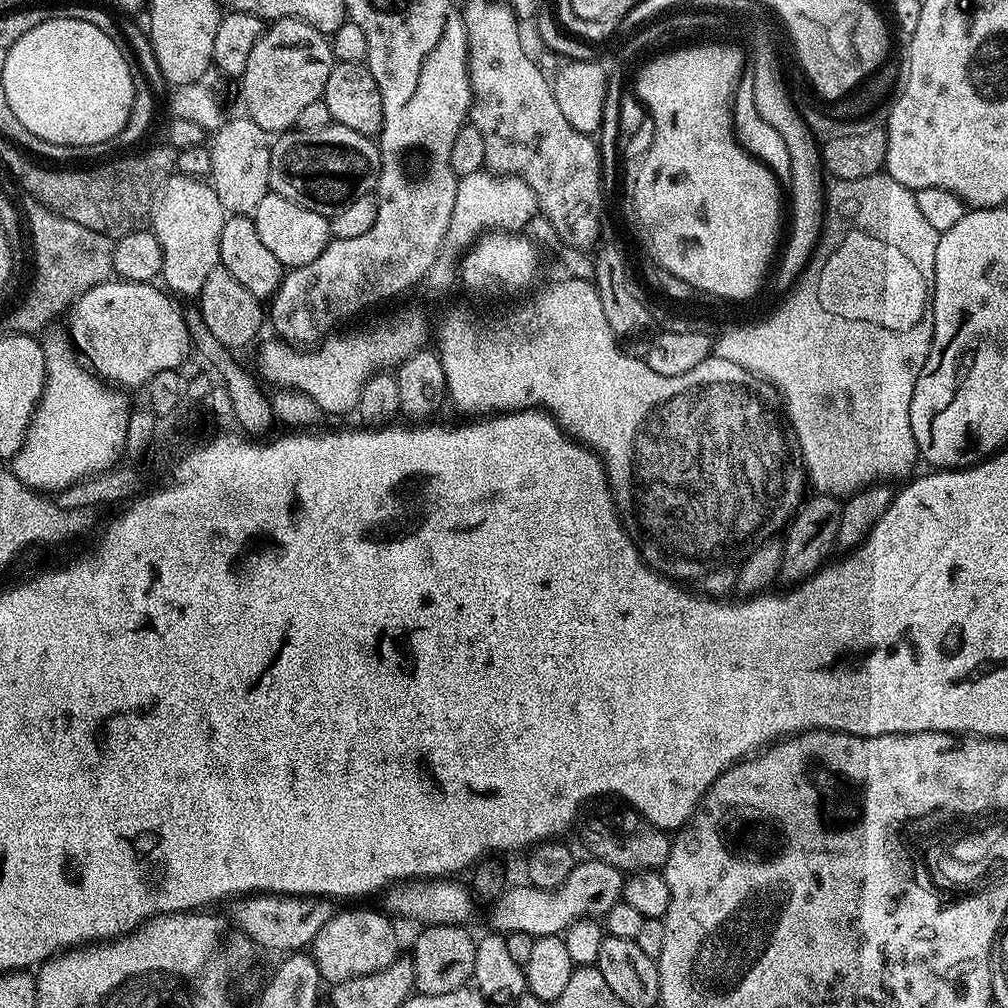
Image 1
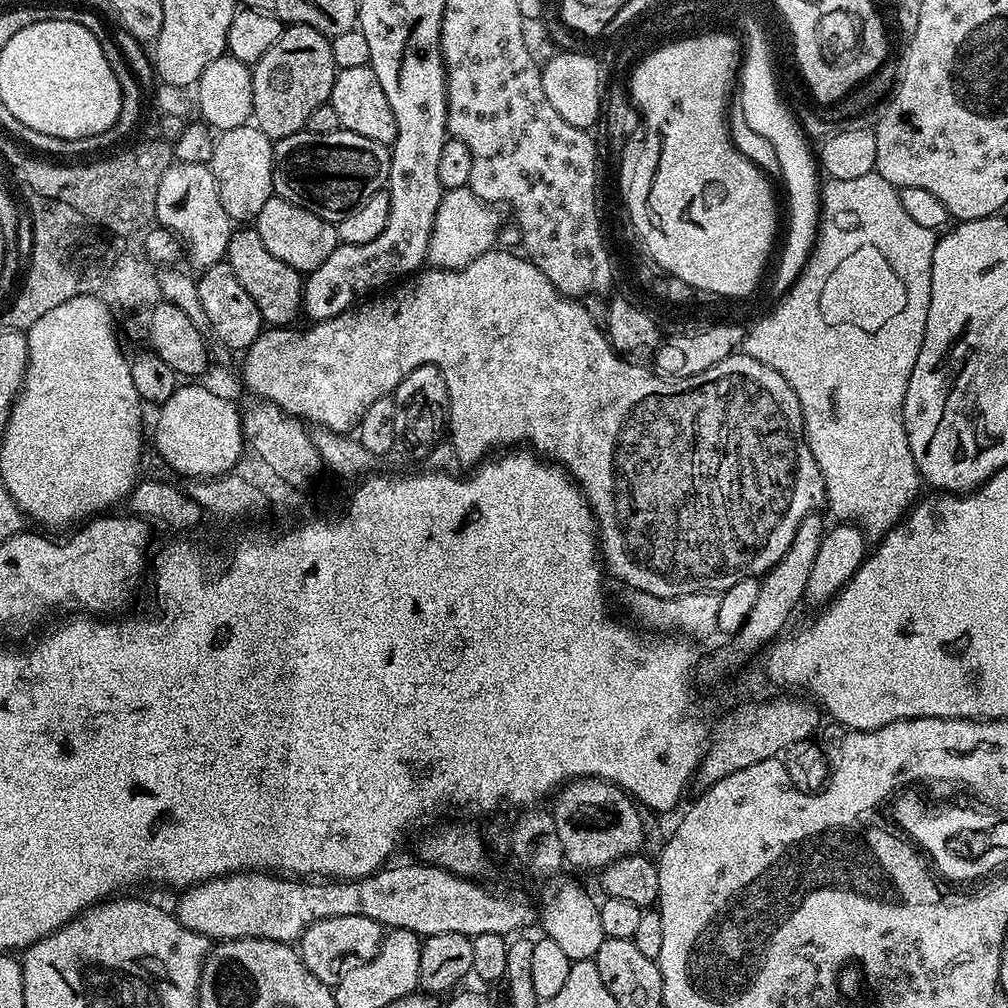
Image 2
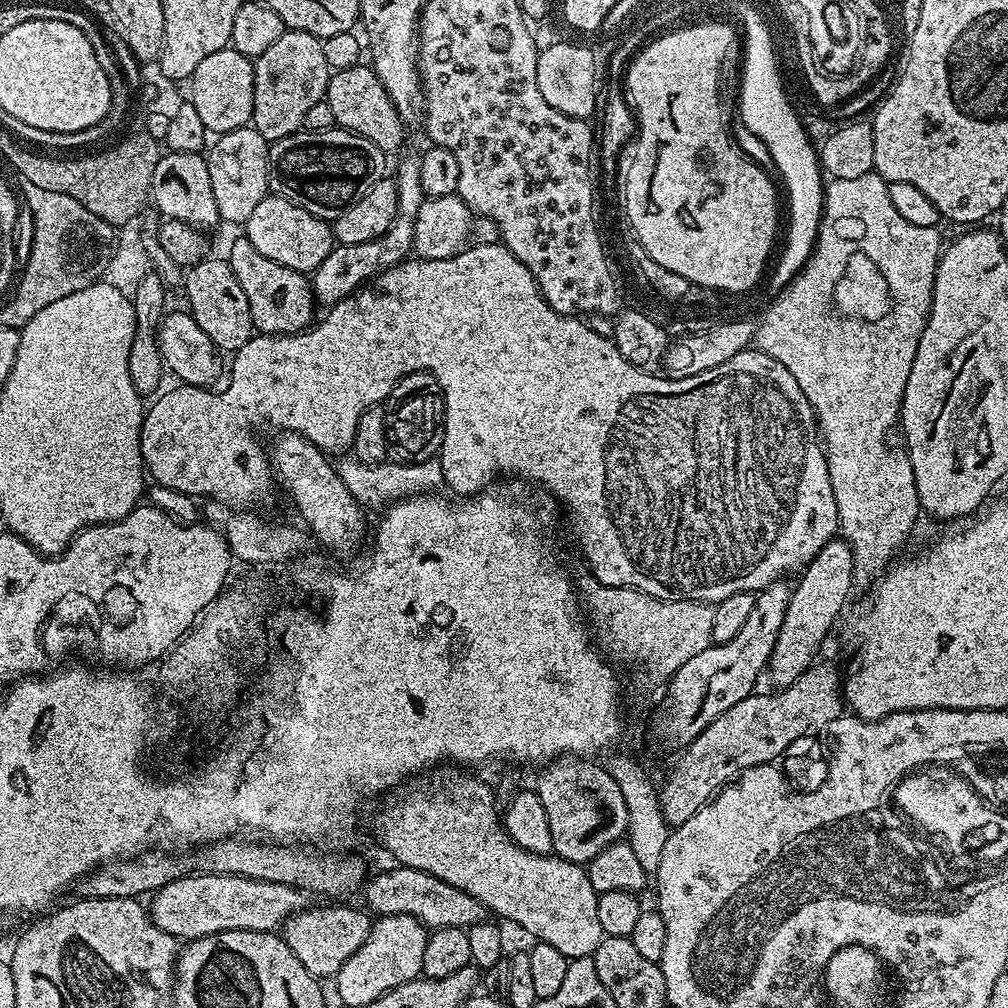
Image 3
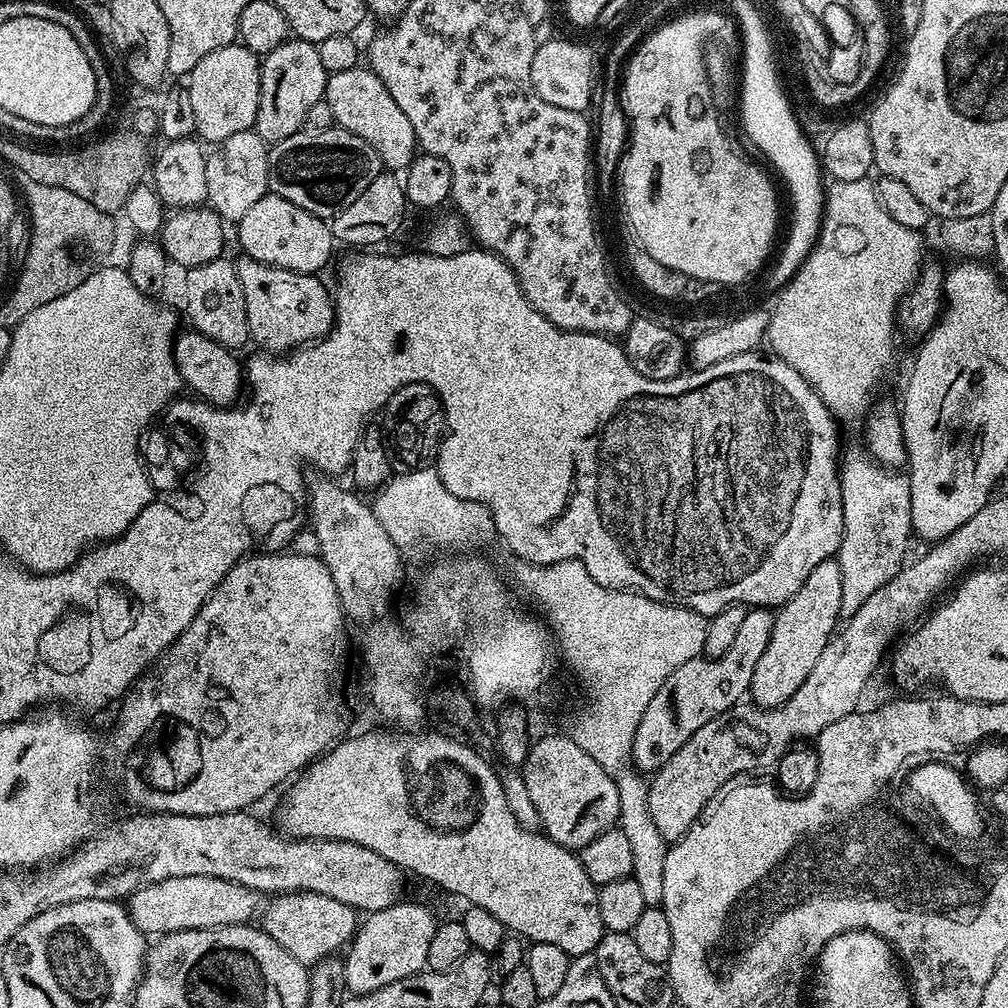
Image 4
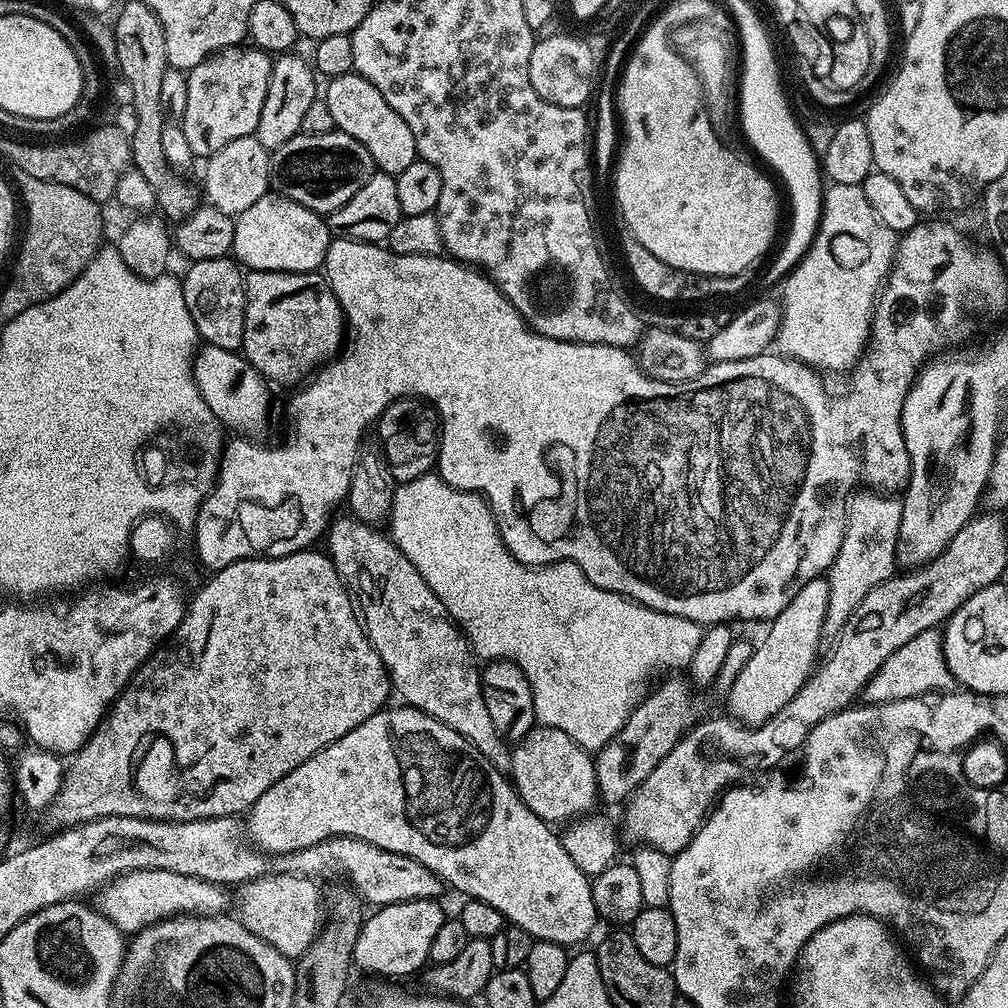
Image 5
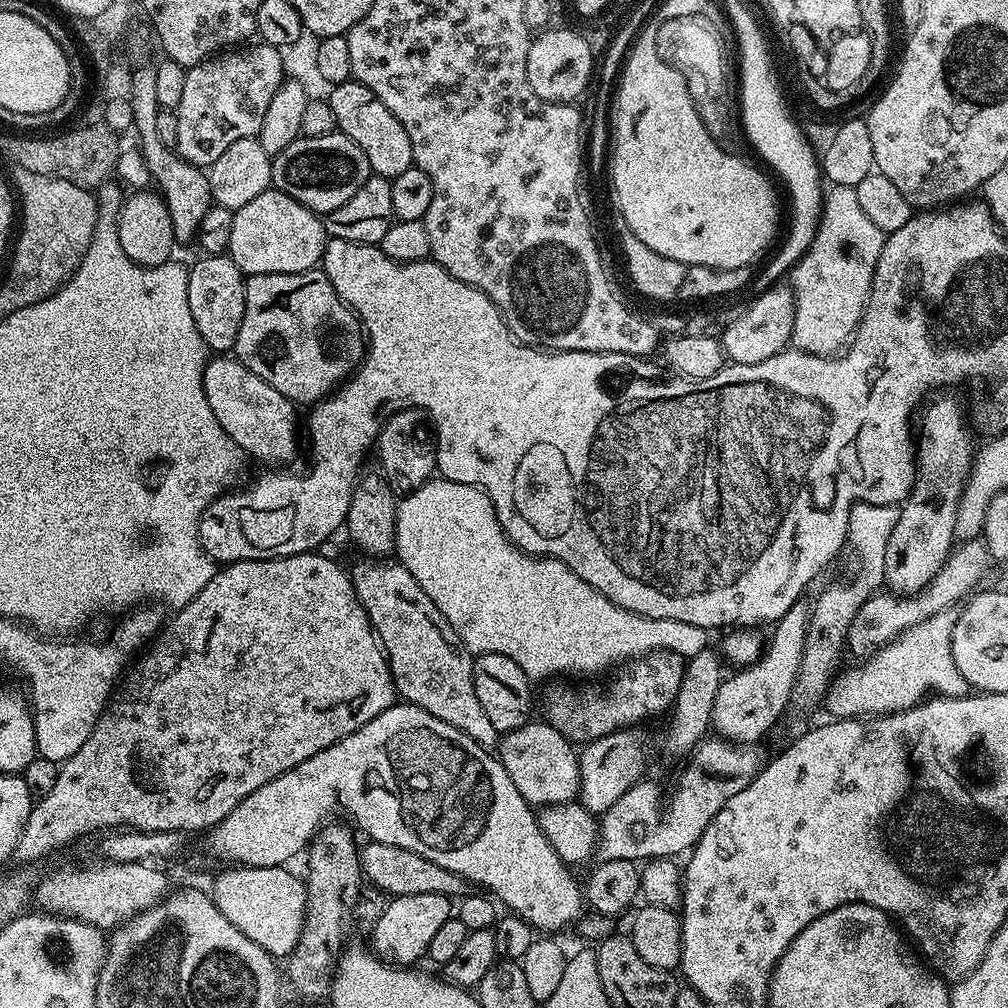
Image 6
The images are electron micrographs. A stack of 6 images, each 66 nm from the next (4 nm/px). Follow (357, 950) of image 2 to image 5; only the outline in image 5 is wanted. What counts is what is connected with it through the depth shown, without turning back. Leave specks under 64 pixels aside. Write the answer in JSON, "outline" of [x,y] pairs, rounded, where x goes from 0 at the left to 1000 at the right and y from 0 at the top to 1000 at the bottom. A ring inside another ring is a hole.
{"outline":[[[279,865],[258,869],[237,878],[232,897],[238,900],[236,912],[260,935],[272,938],[282,948],[297,950],[317,928],[323,916],[323,889],[318,878],[307,869],[293,869],[291,865]]]}

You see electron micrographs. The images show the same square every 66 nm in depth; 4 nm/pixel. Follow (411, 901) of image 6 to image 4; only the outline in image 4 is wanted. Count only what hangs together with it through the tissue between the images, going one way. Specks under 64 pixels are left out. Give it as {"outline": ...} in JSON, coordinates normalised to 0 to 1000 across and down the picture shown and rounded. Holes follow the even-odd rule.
{"outline":[[[388,897],[383,903],[366,905],[356,914],[353,928],[344,938],[341,953],[341,980],[346,985],[358,988],[364,984],[375,982],[379,978],[387,978],[387,974],[395,974],[395,970],[407,970],[407,966],[415,966],[425,960],[423,945],[427,943],[427,935],[431,932],[431,923],[435,910],[421,897]]]}

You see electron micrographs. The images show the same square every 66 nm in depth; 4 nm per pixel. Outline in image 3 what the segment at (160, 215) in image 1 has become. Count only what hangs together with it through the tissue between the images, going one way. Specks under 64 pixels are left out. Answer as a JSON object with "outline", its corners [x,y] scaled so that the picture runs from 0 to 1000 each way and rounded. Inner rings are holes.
{"outline":[[[169,151],[160,154],[157,165],[153,167],[150,201],[160,210],[160,215],[180,218],[194,226],[209,228],[219,221],[216,203],[212,200],[212,189],[208,183],[208,171],[204,158],[197,151]]]}

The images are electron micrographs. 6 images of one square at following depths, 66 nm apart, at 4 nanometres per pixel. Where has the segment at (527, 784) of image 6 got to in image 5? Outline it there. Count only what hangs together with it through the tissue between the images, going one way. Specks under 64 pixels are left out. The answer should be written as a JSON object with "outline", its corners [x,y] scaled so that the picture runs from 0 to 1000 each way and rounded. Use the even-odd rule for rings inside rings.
{"outline":[[[533,720],[508,745],[507,773],[518,796],[543,817],[560,819],[588,805],[593,798],[591,755],[565,728]]]}

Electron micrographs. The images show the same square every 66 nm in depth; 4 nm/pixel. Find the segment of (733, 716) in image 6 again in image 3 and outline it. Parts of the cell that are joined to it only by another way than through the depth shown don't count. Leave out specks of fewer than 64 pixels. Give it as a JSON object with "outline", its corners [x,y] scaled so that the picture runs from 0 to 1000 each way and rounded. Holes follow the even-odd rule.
{"outline":[[[830,534],[819,538],[812,550],[803,560],[798,561],[793,568],[794,576],[786,583],[786,592],[780,601],[780,613],[776,613],[776,625],[772,625],[772,637],[768,637],[766,652],[762,654],[760,664],[761,670],[766,670],[766,675],[771,684],[782,683],[792,674],[796,668],[802,666],[807,659],[811,658],[813,642],[817,639],[817,634],[821,631],[821,626],[829,619],[829,614],[833,611],[833,606],[837,603],[837,598],[841,595],[841,590],[847,584],[847,550],[843,542],[835,534]]]}

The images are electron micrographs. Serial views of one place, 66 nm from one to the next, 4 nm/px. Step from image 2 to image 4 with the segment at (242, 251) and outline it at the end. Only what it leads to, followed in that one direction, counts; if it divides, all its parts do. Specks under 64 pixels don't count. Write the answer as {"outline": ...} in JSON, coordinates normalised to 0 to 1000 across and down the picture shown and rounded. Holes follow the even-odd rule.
{"outline":[[[245,256],[235,257],[233,263],[244,296],[246,332],[255,346],[285,351],[325,332],[331,316],[331,294],[316,273],[289,270]]]}

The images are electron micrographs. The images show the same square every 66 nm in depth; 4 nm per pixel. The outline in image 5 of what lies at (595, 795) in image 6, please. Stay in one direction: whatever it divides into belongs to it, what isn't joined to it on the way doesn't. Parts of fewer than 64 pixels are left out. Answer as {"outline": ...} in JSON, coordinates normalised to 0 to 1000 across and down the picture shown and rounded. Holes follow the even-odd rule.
{"outline":[[[667,669],[659,674],[654,676],[655,680],[650,680],[651,687],[649,683],[635,695],[614,728],[590,747],[591,781],[598,797],[599,794],[603,798],[622,795],[645,768],[645,764],[649,764],[649,760],[653,760],[653,756],[657,756],[657,752],[669,744],[679,727],[695,713],[694,698],[687,688],[688,680],[675,669]]]}

